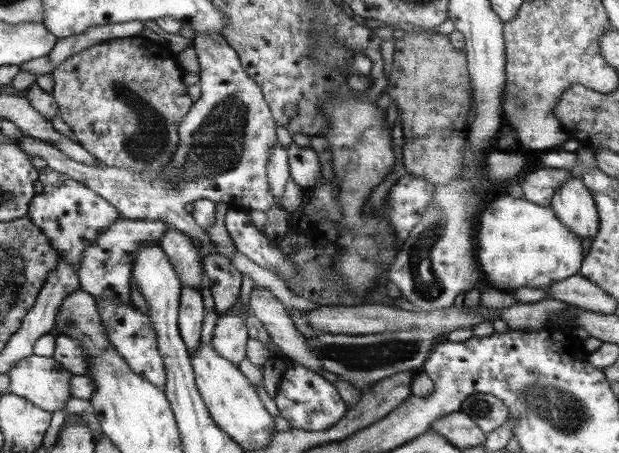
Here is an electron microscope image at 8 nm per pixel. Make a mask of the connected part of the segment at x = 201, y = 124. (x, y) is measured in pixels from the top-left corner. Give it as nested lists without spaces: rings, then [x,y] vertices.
[[[222,33],[196,34],[192,45],[200,63],[198,83],[202,95],[181,122],[181,142],[173,160],[159,170],[133,172],[106,164],[84,164],[49,142],[32,136],[24,136],[23,142],[17,143],[31,156],[45,159],[50,168],[86,183],[86,186],[114,203],[124,219],[162,221],[190,238],[198,238],[202,245],[211,243],[206,231],[195,223],[193,215],[184,206],[188,202],[206,199],[215,203],[224,202],[230,209],[248,213],[267,211],[272,205],[277,205],[274,192],[270,191],[268,156],[279,142],[277,124],[261,86],[246,74],[240,56],[229,46]]]

